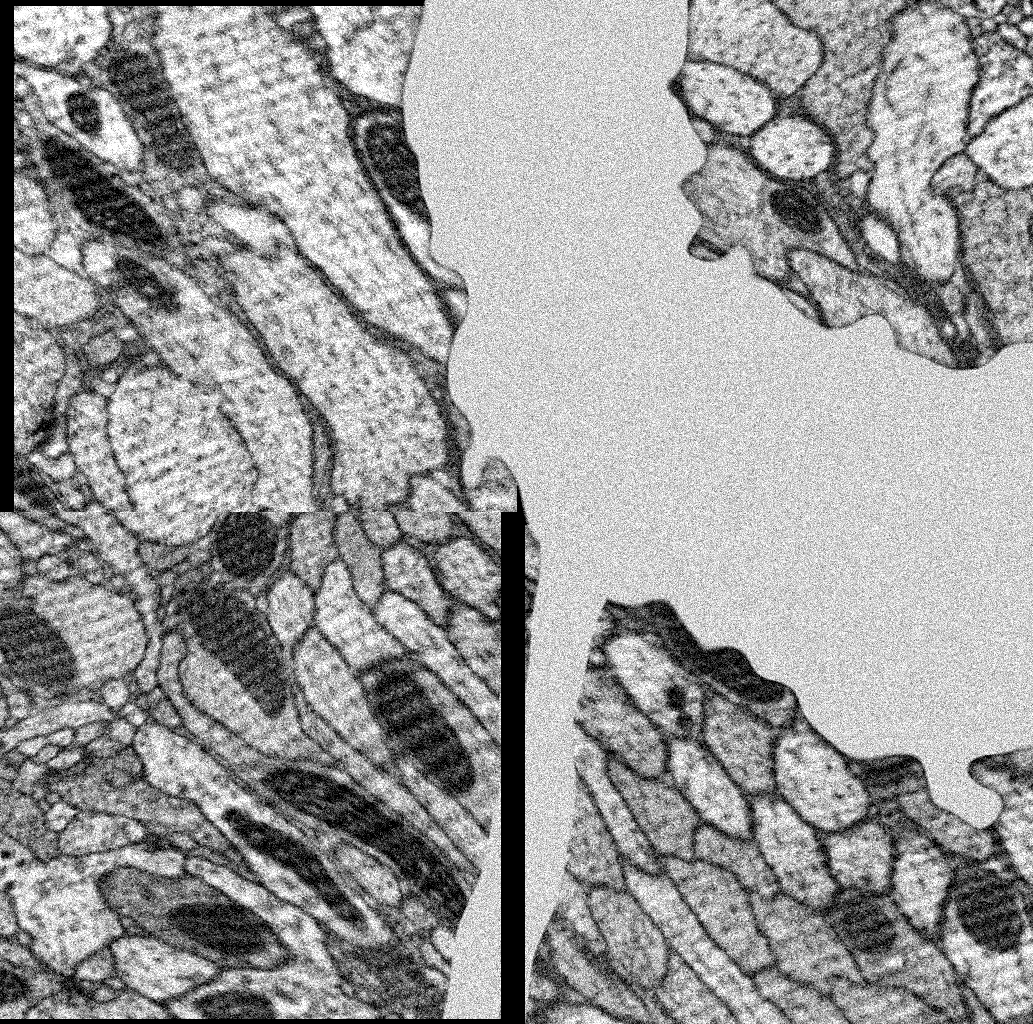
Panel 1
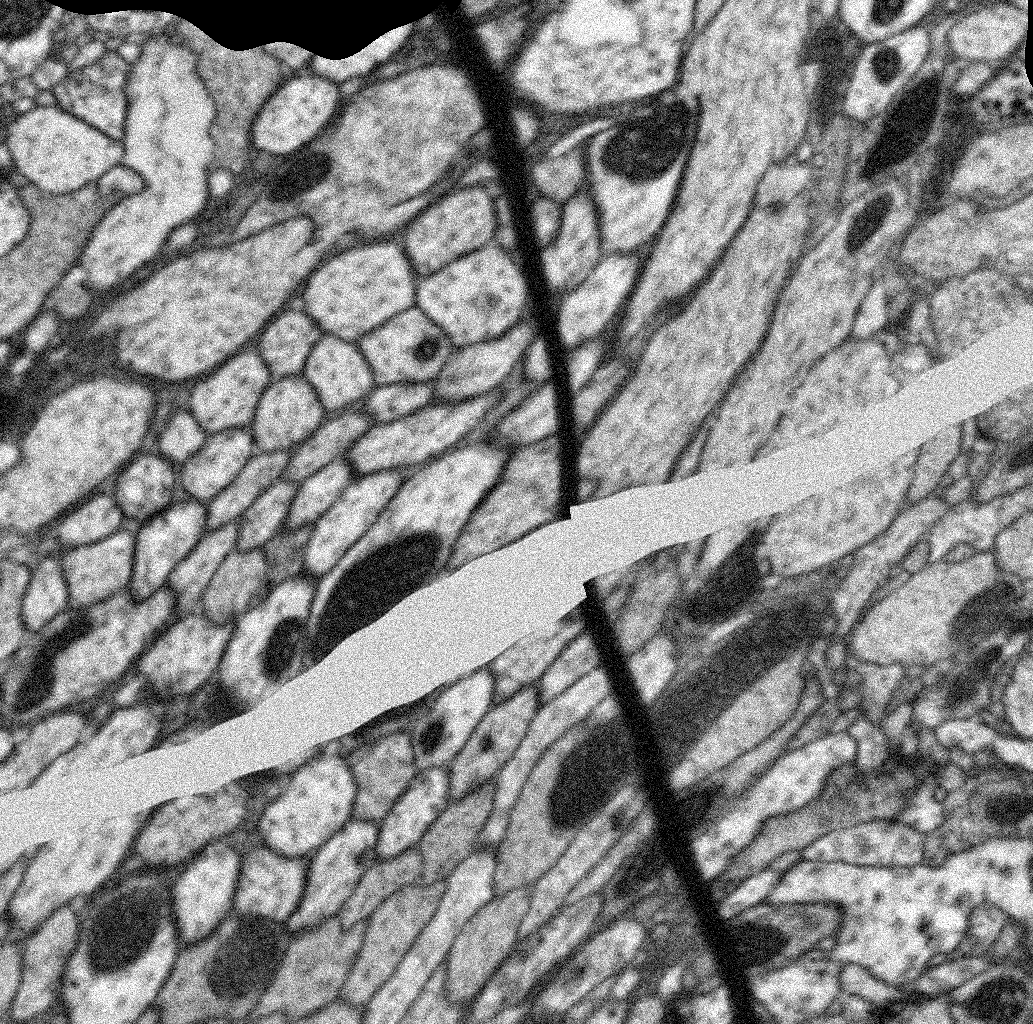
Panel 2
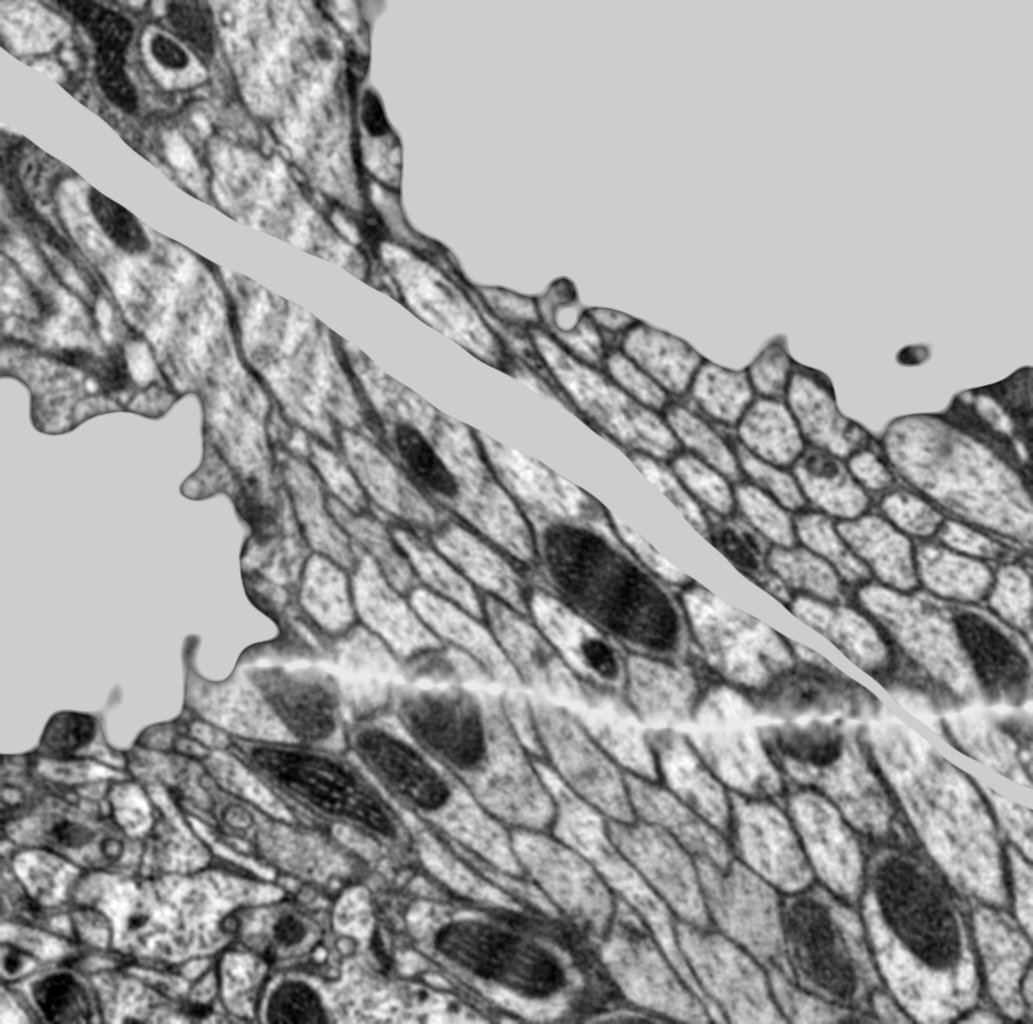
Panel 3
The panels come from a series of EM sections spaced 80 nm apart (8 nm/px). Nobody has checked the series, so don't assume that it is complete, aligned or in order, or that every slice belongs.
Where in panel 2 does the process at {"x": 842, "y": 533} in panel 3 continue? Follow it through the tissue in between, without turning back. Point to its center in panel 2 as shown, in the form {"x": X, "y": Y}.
{"x": 158, "y": 547}

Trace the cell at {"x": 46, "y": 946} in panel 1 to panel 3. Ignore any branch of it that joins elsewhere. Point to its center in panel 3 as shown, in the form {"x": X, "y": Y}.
{"x": 174, "y": 918}

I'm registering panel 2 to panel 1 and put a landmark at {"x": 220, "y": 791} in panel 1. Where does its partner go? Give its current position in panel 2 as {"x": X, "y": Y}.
{"x": 741, "y": 818}

